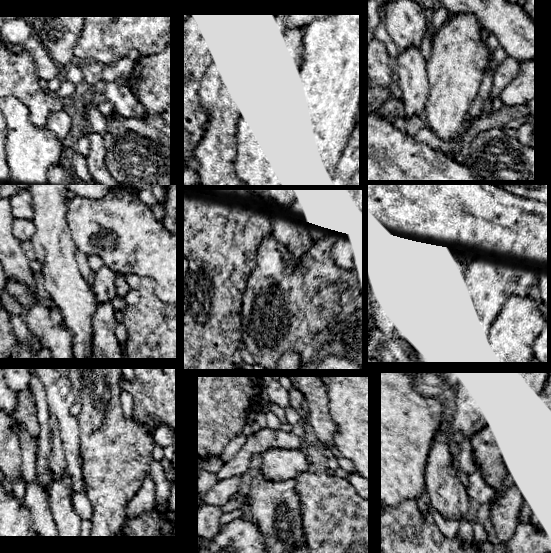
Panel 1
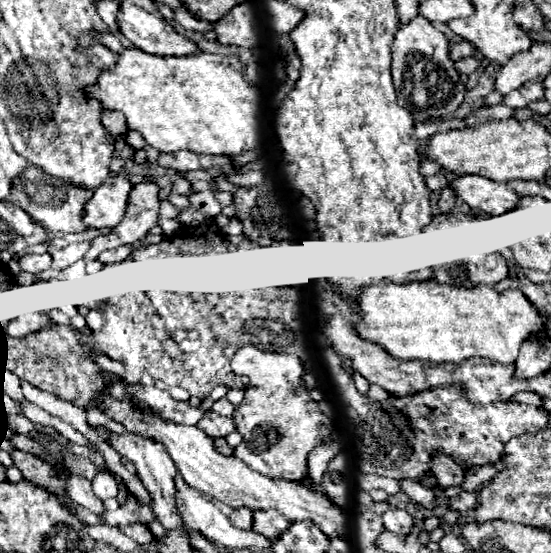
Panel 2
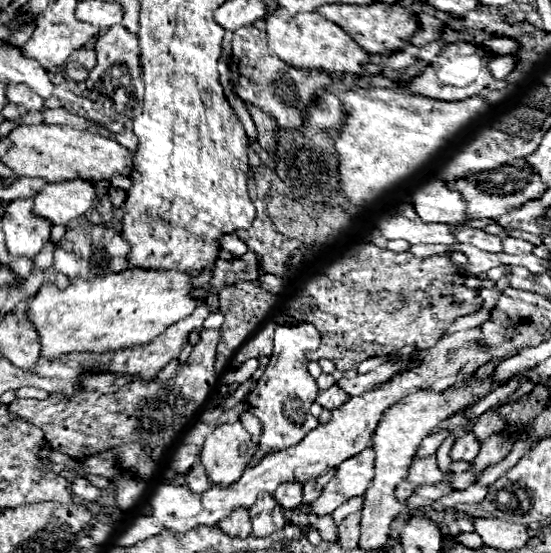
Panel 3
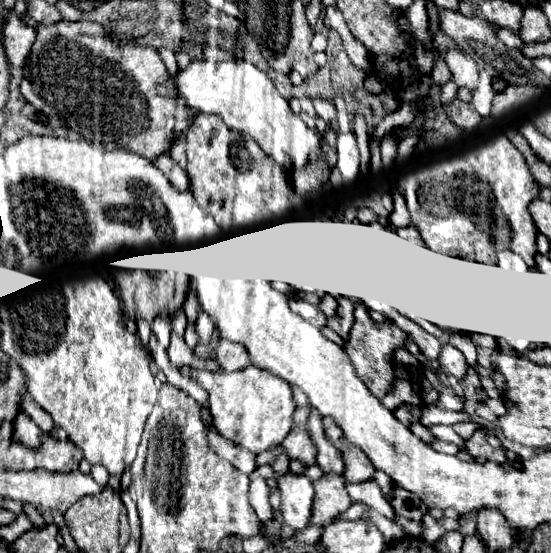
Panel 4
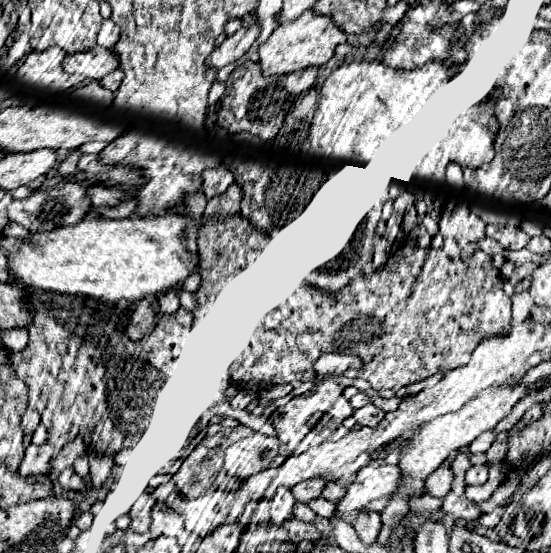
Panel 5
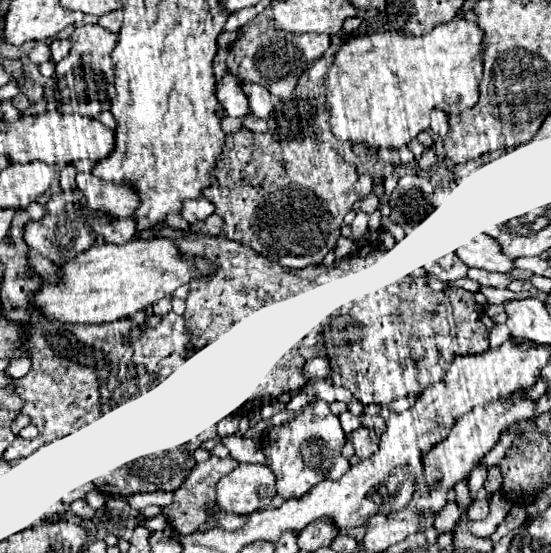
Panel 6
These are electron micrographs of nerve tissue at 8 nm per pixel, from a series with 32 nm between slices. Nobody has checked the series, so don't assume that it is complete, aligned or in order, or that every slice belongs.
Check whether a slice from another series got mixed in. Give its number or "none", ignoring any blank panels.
4

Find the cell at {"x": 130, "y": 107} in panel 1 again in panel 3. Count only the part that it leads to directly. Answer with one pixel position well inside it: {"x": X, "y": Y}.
{"x": 103, "y": 465}

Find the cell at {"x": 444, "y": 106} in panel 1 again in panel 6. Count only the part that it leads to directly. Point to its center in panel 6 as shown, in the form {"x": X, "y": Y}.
{"x": 54, "y": 138}

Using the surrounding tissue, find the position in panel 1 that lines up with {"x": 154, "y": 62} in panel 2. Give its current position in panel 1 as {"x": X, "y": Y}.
{"x": 418, "y": 473}

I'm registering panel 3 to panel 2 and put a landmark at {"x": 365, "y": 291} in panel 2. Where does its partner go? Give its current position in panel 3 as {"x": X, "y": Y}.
{"x": 181, "y": 276}

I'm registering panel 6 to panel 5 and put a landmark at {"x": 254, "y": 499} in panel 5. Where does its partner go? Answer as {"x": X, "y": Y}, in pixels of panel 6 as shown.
{"x": 253, "y": 543}

